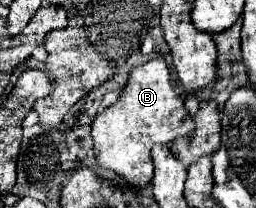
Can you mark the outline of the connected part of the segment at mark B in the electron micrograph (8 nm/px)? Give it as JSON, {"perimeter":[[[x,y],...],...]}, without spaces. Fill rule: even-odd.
{"perimeter":[[[157,57],[135,67],[129,73],[129,81],[119,99],[93,119],[91,135],[95,143],[95,159],[101,167],[113,169],[121,175],[133,189],[143,189],[153,179],[151,147],[155,143],[169,143],[179,135],[189,135],[193,127],[195,123],[185,109],[183,95],[175,93],[171,87],[171,73],[165,59]]]}

